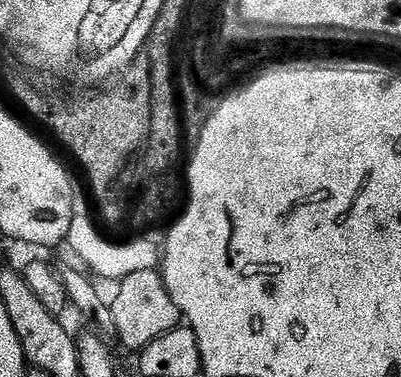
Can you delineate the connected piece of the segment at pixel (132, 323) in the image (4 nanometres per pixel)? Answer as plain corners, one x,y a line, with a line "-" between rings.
138,270
138,274
130,274
119,281
116,297
110,300
112,310
111,331
129,348
133,354
139,353
156,338
162,338
170,330
181,327
182,314
178,306
174,306
174,298
164,285
163,275
156,270

